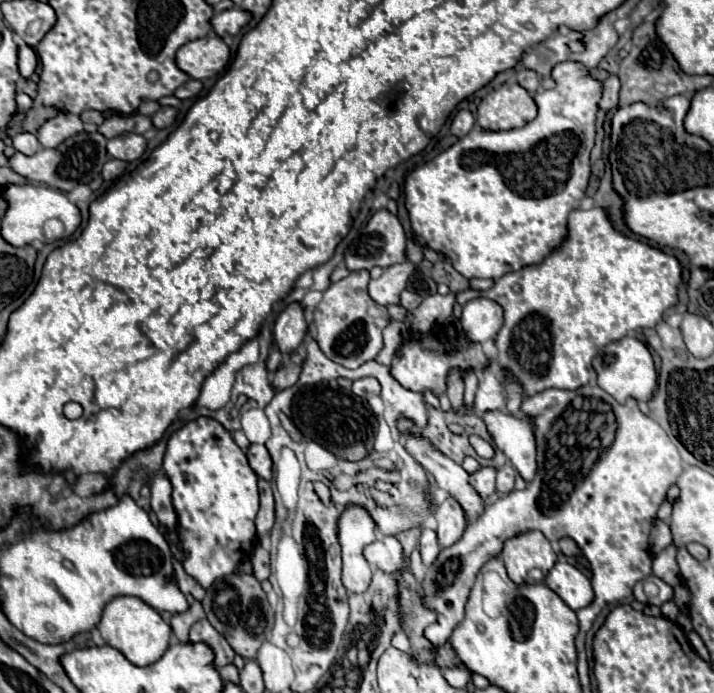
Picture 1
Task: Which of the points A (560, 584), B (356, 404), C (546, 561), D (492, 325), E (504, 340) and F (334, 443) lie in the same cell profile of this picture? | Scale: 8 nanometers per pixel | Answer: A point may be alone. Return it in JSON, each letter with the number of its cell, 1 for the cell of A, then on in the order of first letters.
{"A":1,"B":2,"C":3,"D":4,"E":5,"F":2}

